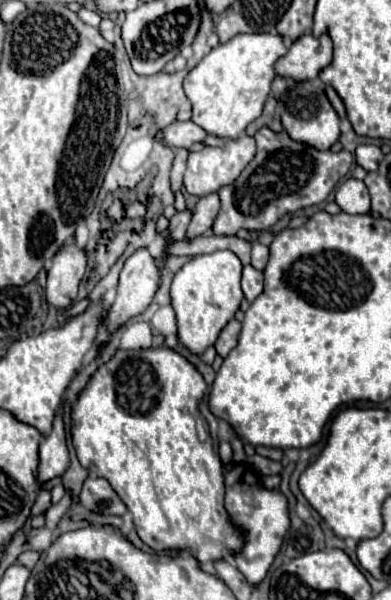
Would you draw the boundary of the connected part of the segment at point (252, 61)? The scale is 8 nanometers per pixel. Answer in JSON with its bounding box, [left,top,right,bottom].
[183,35,287,139]

